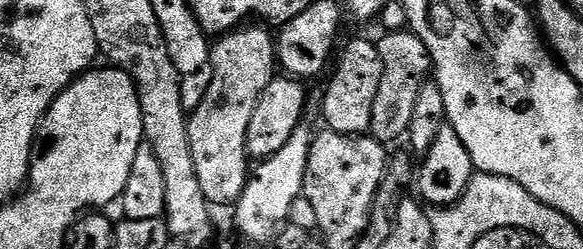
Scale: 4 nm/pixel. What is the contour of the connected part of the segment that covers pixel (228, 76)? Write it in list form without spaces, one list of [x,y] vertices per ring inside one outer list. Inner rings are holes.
[[[241,26],[231,32],[226,32],[212,44],[210,90],[206,90],[206,98],[198,102],[198,106],[188,117],[190,154],[194,154],[194,170],[198,170],[198,182],[202,186],[202,194],[206,194],[208,203],[212,206],[235,205],[242,190],[248,184],[250,157],[246,146],[246,132],[250,130],[250,118],[254,118],[254,106],[258,106],[258,98],[262,90],[270,86],[273,76],[278,72],[278,44],[273,33],[271,36],[267,32],[269,29],[264,26],[248,27],[252,26]]]

